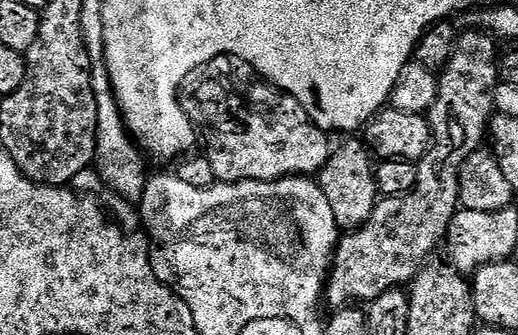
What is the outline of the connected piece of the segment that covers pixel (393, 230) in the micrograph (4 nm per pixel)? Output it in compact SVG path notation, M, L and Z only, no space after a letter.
M466 30L463 31L456 39L456 47L452 53L452 59L445 64L444 69L439 71L438 81L440 83L440 90L436 93L436 99L431 108L426 112L426 121L430 131L430 145L428 151L424 154L423 158L420 159L416 167L416 187L410 191L409 194L403 194L397 198L386 198L381 197L376 203L376 207L373 208L373 214L368 220L366 220L363 227L359 230L354 230L345 233L341 237L340 241L336 243L336 253L332 256L332 269L328 276L326 283L326 302L332 305L333 311L342 310L351 307L353 304L370 304L378 296L382 296L386 292L397 288L404 288L411 283L412 279L415 278L416 273L422 269L429 261L428 258L436 250L436 245L443 243L448 237L448 229L450 224L454 220L456 211L461 209L459 200L459 170L460 166L465 159L469 158L472 153L479 151L482 144L480 141L485 141L486 129L489 127L494 117L494 107L496 105L496 91L498 89L498 83L500 82L500 68L498 65L498 42L497 39L493 38L490 34L483 34L480 30Z

